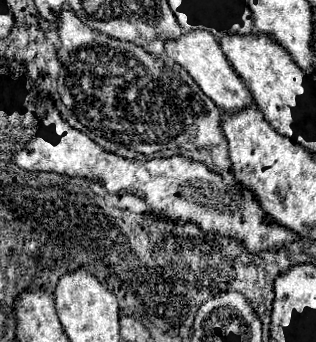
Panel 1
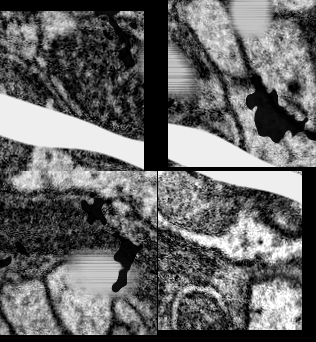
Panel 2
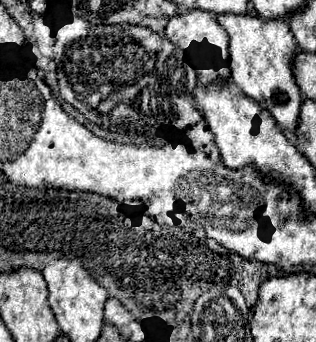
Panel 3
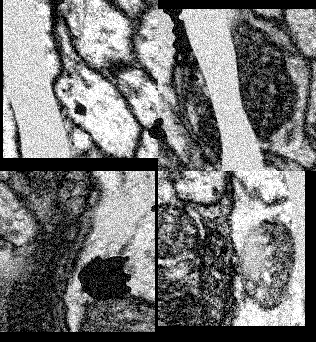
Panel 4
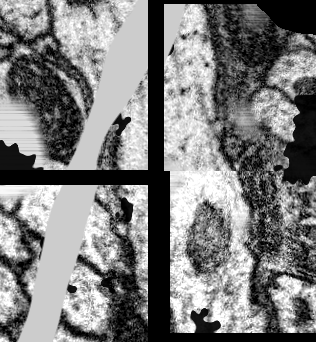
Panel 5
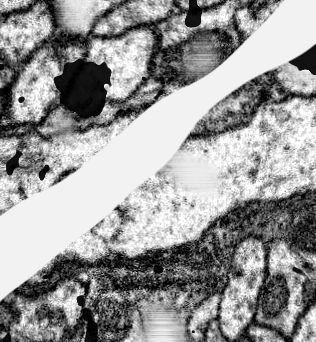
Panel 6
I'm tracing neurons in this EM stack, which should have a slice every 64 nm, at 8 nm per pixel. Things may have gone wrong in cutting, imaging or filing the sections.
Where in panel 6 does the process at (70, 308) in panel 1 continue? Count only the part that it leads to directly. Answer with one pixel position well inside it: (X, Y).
(246, 275)

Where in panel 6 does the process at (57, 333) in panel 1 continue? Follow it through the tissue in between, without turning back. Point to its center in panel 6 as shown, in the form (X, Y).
(283, 296)

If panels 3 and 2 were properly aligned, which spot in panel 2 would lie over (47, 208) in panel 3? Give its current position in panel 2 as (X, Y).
(44, 215)

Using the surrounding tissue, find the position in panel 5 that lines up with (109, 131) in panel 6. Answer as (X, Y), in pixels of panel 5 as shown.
(136, 224)

